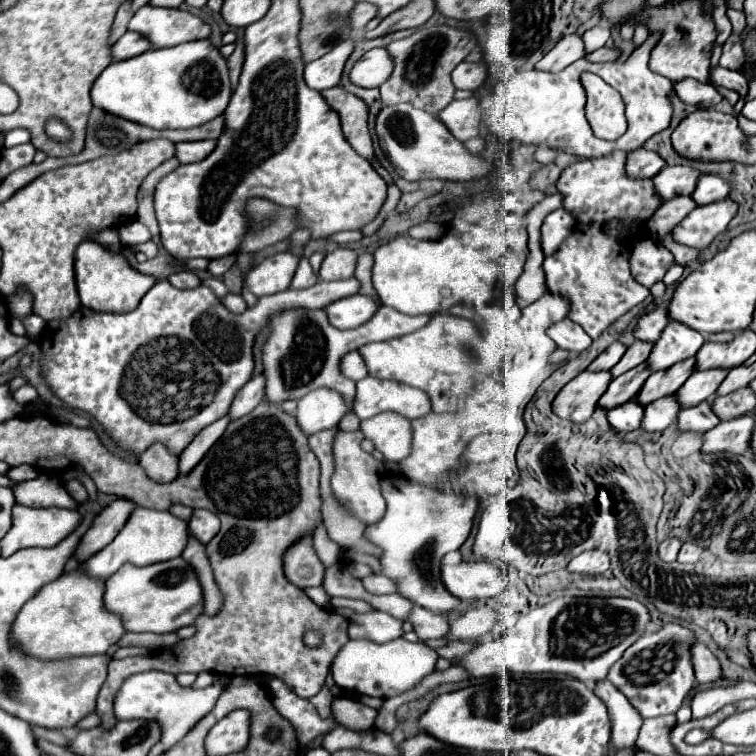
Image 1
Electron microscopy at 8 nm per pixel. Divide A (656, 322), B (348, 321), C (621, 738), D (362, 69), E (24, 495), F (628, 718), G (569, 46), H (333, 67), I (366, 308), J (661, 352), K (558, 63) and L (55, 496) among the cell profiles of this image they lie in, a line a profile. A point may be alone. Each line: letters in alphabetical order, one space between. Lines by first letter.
A
B I
C F
D
E L
G K
H
J

